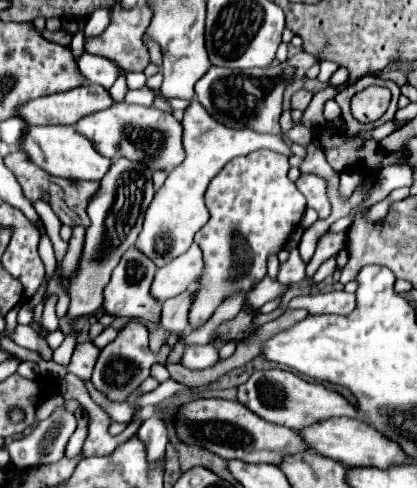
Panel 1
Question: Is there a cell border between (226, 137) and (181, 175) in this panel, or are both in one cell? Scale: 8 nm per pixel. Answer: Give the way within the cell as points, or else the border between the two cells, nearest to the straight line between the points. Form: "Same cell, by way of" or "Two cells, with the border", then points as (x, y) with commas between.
Same cell, by way of (203, 157)

